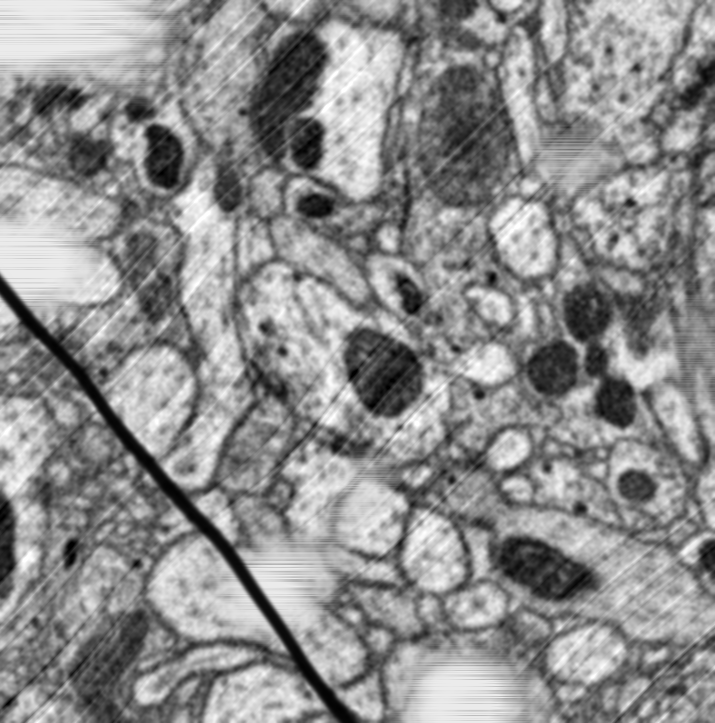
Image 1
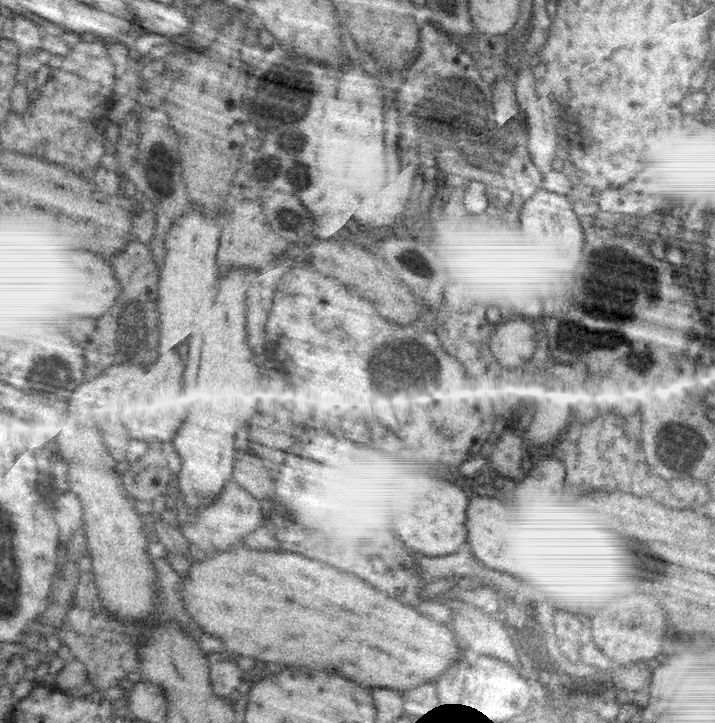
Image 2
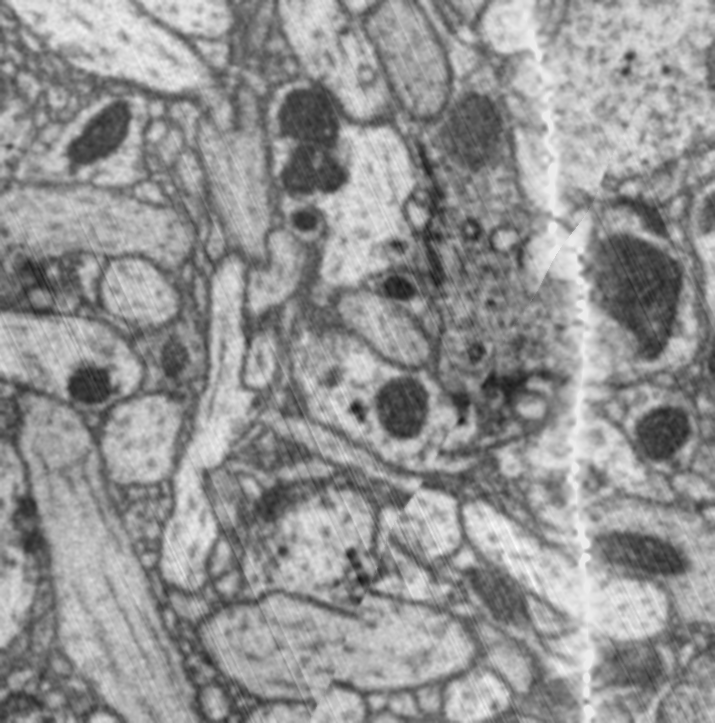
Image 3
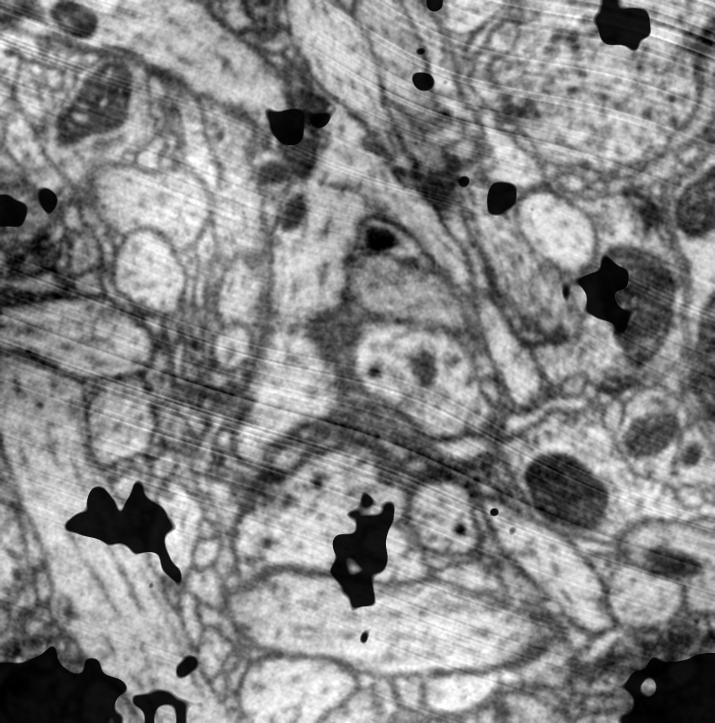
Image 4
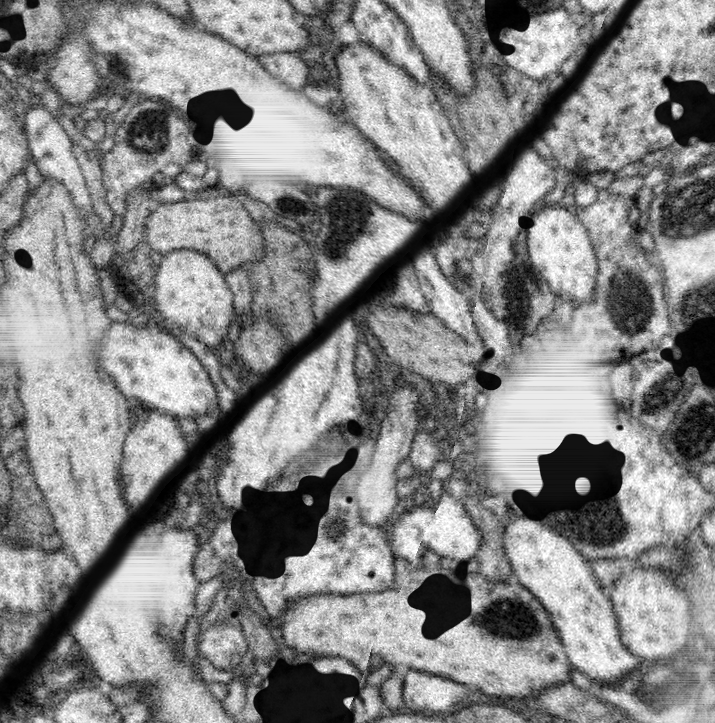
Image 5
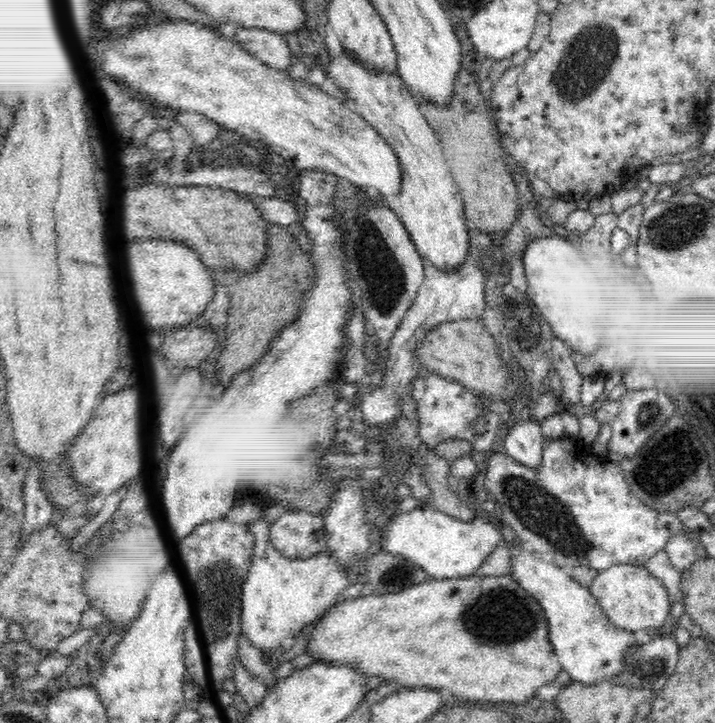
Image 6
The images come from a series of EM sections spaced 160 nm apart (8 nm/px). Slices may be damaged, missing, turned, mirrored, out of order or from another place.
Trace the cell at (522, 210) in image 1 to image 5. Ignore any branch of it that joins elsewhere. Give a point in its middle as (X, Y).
(558, 245)

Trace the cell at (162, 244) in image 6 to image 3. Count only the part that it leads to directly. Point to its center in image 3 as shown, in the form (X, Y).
(132, 288)

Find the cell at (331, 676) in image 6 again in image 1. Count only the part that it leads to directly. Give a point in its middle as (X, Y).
(242, 705)

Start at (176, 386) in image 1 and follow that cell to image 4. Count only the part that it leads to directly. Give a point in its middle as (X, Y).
(122, 417)

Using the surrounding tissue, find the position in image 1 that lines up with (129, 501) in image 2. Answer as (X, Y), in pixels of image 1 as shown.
(137, 505)

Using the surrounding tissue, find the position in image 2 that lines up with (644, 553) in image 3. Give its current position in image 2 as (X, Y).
(659, 562)

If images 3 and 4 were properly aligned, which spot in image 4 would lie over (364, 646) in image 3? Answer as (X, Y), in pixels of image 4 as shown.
(337, 628)

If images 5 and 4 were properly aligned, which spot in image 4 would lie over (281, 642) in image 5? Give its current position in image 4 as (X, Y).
(280, 634)

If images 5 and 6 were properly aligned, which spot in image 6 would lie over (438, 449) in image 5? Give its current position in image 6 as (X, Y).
(421, 439)

